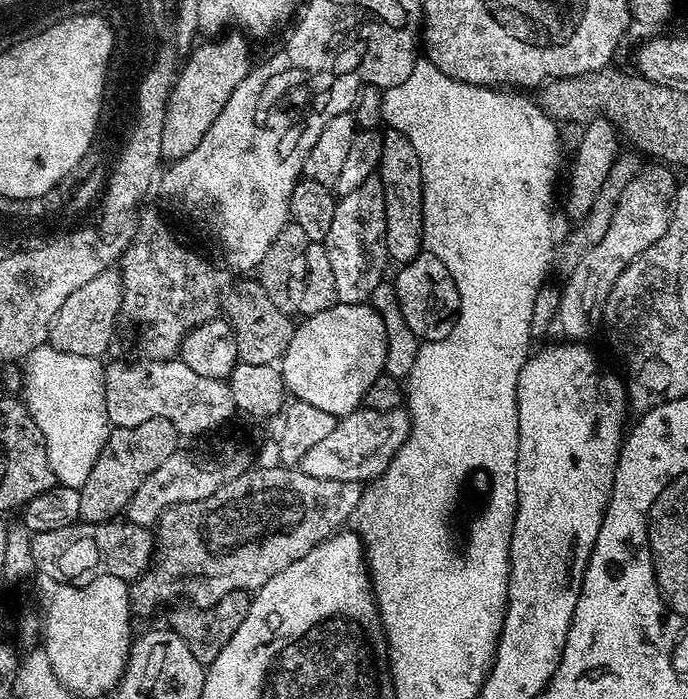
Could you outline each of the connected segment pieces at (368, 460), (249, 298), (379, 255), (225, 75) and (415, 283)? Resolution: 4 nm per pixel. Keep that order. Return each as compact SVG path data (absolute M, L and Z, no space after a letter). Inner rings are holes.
M361 406L349 416L341 416L336 421L334 431L326 434L322 442L310 446L298 462L298 467L306 476L314 478L334 478L346 482L371 482L387 470L394 454L408 440L412 432L412 417L407 407L394 410L374 410Z
M240 278L236 285L227 289L222 300L222 312L233 332L240 350L240 360L246 364L276 364L283 360L290 338L296 333L296 324L289 313L283 312L266 294L266 290L256 278Z
M379 175L370 177L358 190L350 190L350 194L339 197L334 210L334 222L330 222L330 234L322 242L330 266L334 270L336 298L342 304L363 304L371 301L374 290L385 283L384 267L390 264L388 247L386 246L386 194L384 184Z
M239 31L231 32L205 39L208 40L205 44L197 43L183 61L168 99L166 122L162 126L162 157L165 161L181 160L198 146L198 142L202 142L202 138L206 138L206 130L214 126L226 102L230 102L230 94L238 90L238 85L252 71L254 59L248 49L249 37Z
M427 250L421 251L401 268L404 269L394 279L394 287L406 326L410 326L410 330L414 330L414 334L424 342L446 338L460 316L460 287L454 282L450 270L442 258Z

